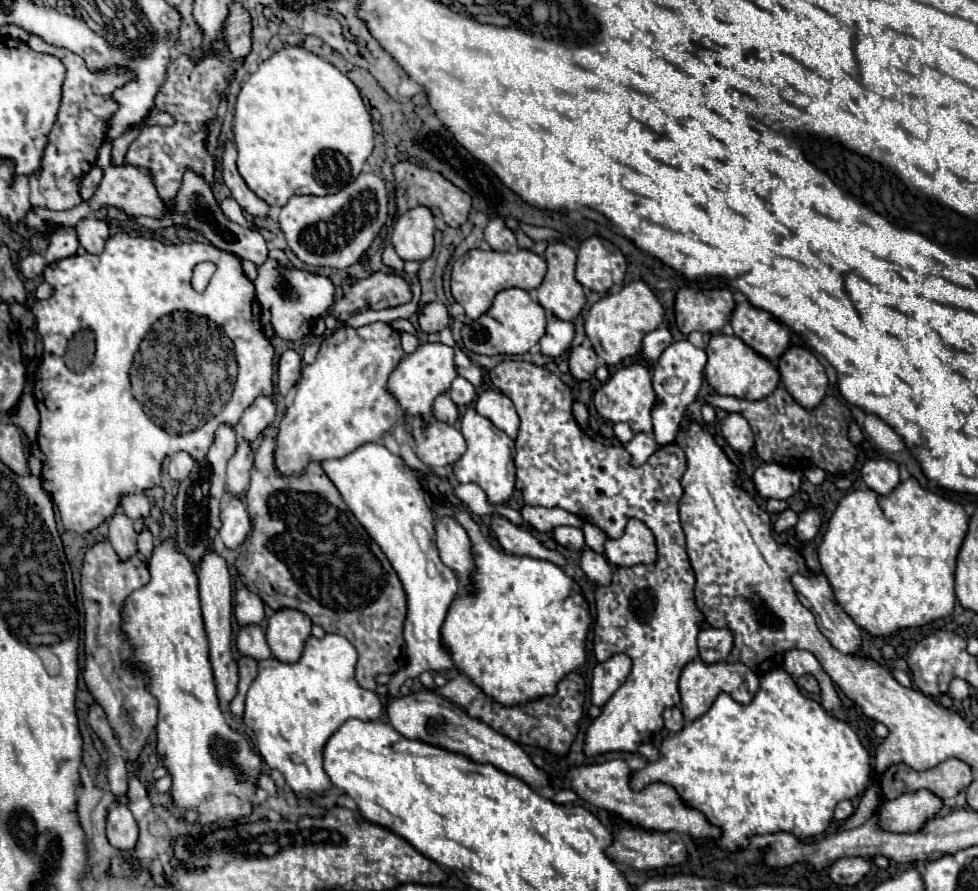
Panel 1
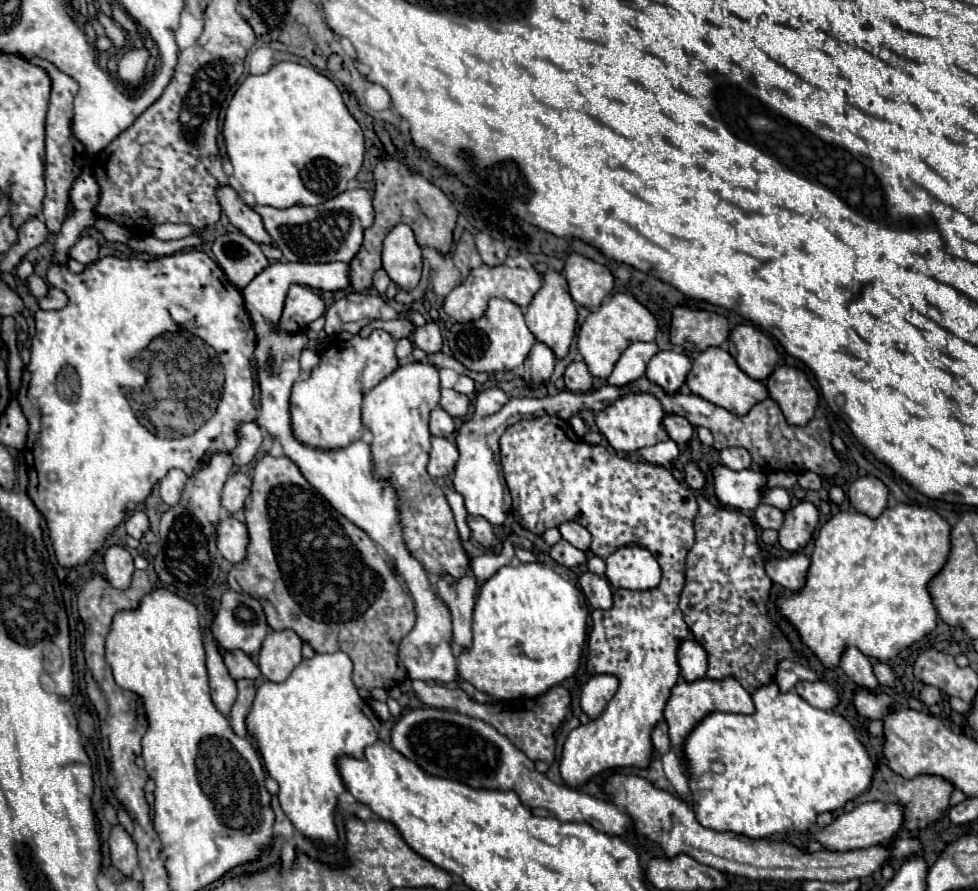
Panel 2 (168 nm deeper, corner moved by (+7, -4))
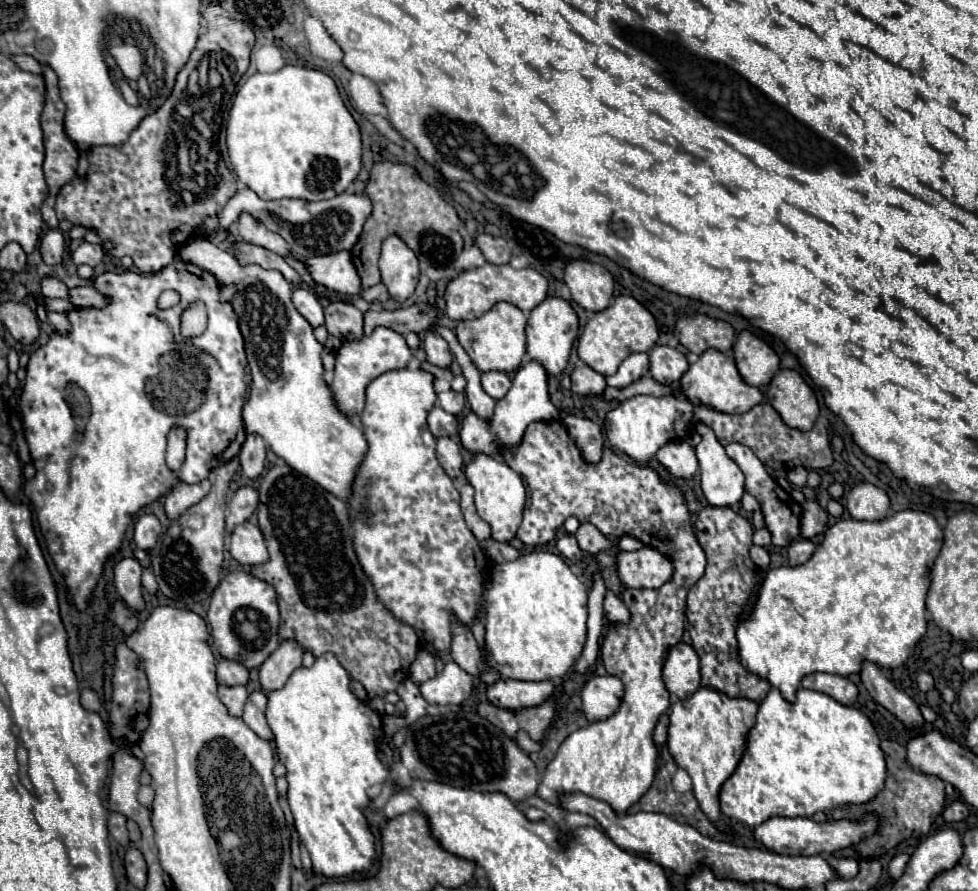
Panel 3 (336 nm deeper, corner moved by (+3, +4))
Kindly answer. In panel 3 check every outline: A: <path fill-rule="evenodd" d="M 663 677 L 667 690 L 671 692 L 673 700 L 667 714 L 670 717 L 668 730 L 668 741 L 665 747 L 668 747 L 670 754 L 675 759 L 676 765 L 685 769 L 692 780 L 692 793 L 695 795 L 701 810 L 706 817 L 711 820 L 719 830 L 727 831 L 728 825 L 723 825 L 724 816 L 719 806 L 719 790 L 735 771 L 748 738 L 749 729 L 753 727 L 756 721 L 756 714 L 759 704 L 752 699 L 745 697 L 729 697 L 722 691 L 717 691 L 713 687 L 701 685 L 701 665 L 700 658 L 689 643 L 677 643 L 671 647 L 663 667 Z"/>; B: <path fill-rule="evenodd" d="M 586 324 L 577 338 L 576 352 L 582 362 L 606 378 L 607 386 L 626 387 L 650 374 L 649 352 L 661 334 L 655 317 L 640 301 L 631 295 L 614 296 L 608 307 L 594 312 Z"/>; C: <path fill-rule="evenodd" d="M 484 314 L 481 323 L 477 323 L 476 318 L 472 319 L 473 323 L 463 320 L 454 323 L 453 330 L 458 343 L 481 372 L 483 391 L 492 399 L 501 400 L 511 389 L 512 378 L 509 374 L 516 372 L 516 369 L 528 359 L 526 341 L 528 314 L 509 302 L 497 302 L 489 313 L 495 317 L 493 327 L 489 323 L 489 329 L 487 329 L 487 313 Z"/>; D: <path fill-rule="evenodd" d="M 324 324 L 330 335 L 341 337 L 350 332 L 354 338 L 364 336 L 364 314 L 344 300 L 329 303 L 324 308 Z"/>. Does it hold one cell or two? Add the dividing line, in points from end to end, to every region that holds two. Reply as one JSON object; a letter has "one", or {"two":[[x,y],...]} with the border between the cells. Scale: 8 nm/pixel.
{"A":{"two":[[701,687],[684,698],[673,698]]},"B":{"two":[[648,352],[632,352],[617,367],[614,373],[606,378]]},"C":{"two":[[481,372],[494,369],[509,373]]},"D":"one"}

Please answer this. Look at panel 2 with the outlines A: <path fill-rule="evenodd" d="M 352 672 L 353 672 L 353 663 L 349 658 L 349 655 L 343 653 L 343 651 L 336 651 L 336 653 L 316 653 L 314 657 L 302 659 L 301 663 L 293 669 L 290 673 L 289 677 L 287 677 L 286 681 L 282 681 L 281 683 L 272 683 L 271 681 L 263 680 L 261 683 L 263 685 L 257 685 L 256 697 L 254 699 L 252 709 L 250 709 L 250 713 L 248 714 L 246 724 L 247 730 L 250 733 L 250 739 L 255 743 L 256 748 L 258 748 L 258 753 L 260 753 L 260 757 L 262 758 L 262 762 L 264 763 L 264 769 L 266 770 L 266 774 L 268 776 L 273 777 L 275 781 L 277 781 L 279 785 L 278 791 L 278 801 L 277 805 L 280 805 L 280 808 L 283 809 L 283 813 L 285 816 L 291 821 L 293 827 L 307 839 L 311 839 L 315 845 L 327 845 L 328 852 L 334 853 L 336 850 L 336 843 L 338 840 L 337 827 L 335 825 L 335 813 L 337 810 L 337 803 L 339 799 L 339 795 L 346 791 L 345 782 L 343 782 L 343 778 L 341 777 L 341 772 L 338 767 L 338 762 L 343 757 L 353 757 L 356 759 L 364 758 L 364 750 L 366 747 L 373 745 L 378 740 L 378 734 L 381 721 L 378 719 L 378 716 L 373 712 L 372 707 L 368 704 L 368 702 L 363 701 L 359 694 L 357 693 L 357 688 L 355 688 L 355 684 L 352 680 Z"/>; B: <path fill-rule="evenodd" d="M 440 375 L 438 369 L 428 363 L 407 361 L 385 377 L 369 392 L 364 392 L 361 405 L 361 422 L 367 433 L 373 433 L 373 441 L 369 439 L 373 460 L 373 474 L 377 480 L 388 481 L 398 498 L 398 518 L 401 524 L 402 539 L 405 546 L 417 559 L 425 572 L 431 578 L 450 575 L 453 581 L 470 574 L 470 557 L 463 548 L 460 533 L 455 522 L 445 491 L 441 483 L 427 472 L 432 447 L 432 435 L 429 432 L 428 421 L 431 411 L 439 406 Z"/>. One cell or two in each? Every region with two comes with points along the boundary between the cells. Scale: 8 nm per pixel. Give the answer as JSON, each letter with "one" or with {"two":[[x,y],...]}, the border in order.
{"A":"one","B":"one"}

